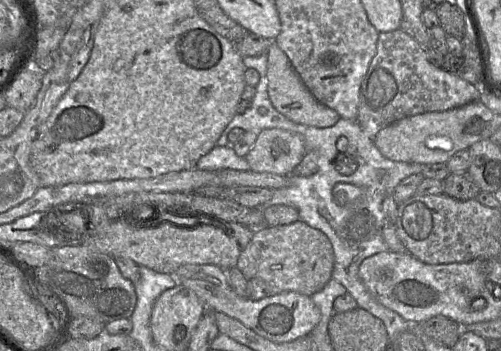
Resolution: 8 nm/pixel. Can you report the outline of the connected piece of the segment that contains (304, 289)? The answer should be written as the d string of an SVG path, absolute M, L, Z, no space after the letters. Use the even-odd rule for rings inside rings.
M297 220L291 224L254 230L251 241L239 256L237 267L248 280L262 279L270 295L295 291L312 296L332 278L334 251L322 231Z

